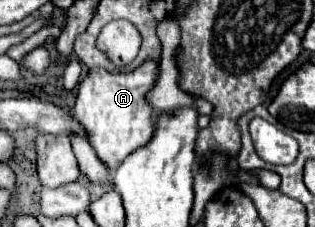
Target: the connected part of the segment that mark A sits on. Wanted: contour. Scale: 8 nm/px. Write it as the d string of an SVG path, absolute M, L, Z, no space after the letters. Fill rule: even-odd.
M148 58L134 70L122 70L118 74L108 72L106 68L94 66L88 70L84 80L78 86L74 114L76 120L88 130L88 140L96 150L98 158L114 170L132 150L140 148L148 142L148 136L154 134L152 114L154 108L146 100L146 92L150 92L158 80L160 58Z

